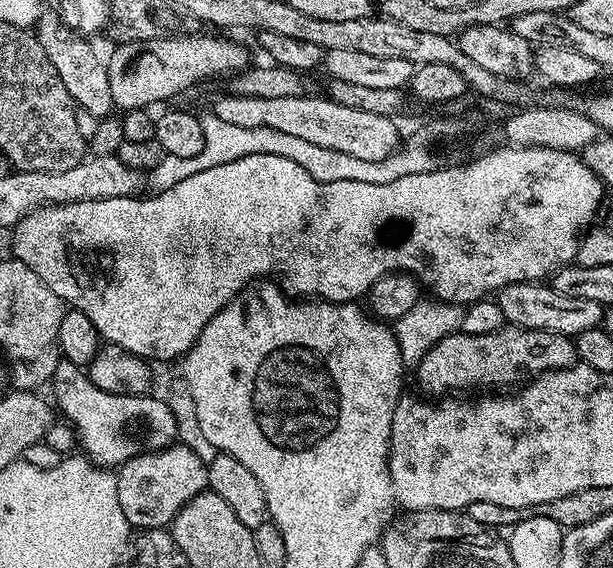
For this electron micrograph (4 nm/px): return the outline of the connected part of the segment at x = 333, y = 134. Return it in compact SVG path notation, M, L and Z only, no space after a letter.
M324 95L278 99L227 96L218 98L211 112L222 119L222 123L230 123L234 127L282 131L282 135L294 135L294 139L306 139L306 143L314 143L314 147L354 155L354 159L362 159L365 163L386 159L397 148L397 122L393 118L342 107L341 103L332 102Z

